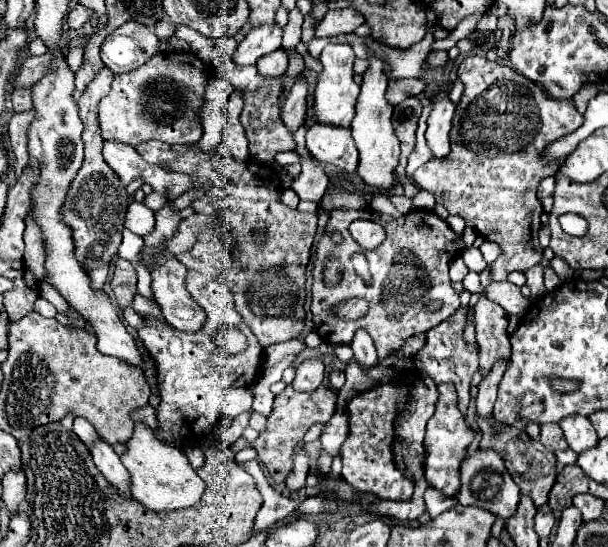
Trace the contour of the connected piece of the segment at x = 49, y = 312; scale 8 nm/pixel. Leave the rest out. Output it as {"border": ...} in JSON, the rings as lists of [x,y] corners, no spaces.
{"border":[[[43,296],[37,298],[37,302],[35,302],[35,312],[37,312],[37,314],[43,314],[45,318],[55,318],[55,316],[57,316],[57,310],[55,310]]]}

